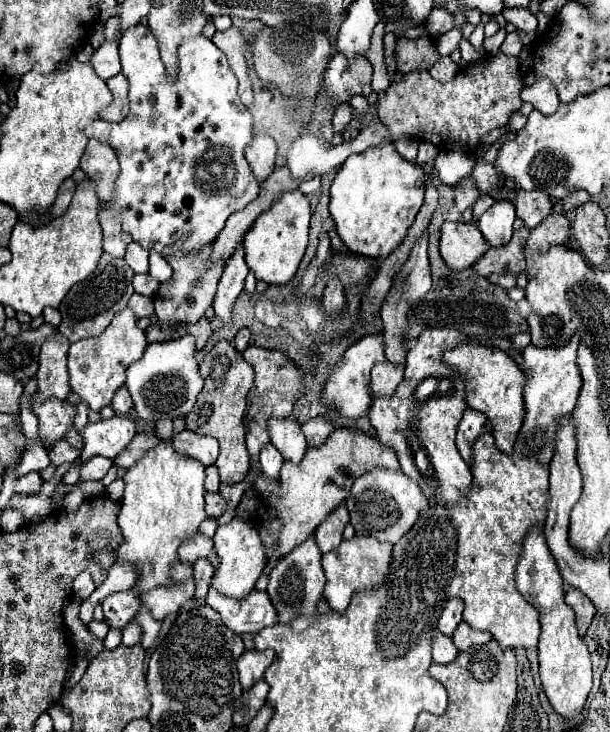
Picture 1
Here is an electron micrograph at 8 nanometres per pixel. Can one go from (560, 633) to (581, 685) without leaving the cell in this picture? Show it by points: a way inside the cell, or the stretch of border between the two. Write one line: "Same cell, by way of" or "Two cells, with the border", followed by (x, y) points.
Same cell, by way of (583, 679)

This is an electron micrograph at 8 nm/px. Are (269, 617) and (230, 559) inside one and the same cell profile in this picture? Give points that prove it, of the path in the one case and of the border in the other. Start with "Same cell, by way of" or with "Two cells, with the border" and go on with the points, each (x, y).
Two cells, with the border (210, 586), (215, 587), (219, 593), (235, 599), (245, 598), (255, 590)

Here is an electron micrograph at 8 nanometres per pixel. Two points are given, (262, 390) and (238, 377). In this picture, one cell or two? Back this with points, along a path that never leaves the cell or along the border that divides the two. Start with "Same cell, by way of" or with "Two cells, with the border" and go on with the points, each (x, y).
Two cells, with the border (243, 354), (245, 361), (254, 369), (254, 383), (246, 398), (246, 411), (244, 414), (246, 448), (252, 466)

